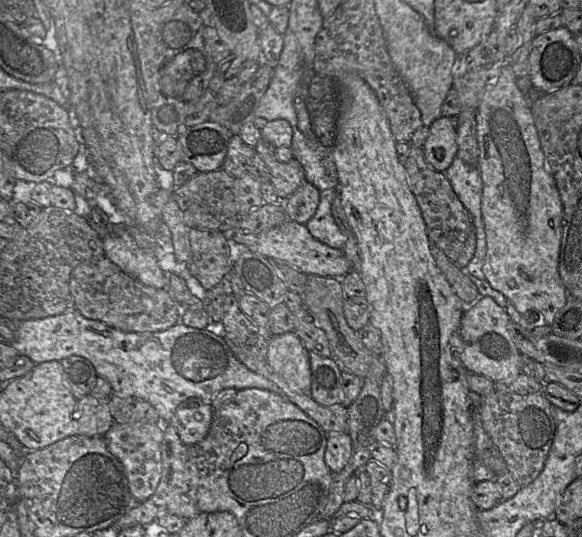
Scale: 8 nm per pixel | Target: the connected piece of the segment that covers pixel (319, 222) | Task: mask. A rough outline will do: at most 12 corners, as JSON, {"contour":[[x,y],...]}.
{"contour":[[337,188],[321,191],[305,225],[318,241],[343,249],[347,236],[331,212]]}

